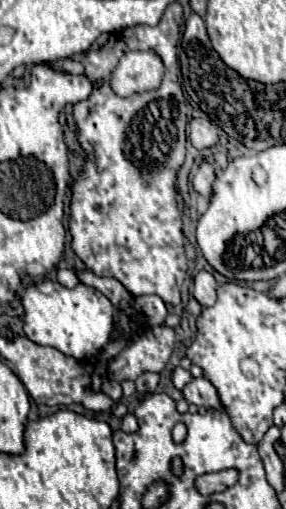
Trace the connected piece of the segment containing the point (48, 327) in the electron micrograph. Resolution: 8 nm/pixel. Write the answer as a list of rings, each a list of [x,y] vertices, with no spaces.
[[[43,278],[37,284],[29,284],[23,290],[21,300],[25,308],[25,336],[41,346],[57,348],[77,360],[87,360],[99,354],[109,342],[109,334],[115,326],[111,300],[81,282],[75,288],[65,288],[57,280]]]

